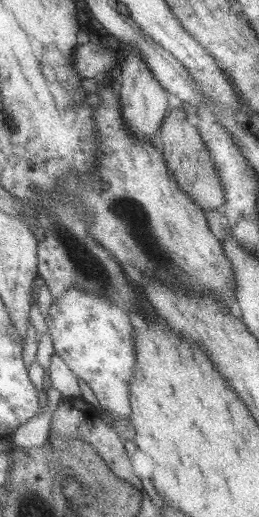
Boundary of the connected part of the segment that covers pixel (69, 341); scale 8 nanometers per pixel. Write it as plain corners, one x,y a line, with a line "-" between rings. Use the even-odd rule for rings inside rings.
74,287
64,292
58,301
54,300
44,318
55,352
66,361
74,376
93,390
100,410
111,412
115,418
131,419
130,389
136,355
135,329
128,313
104,296

